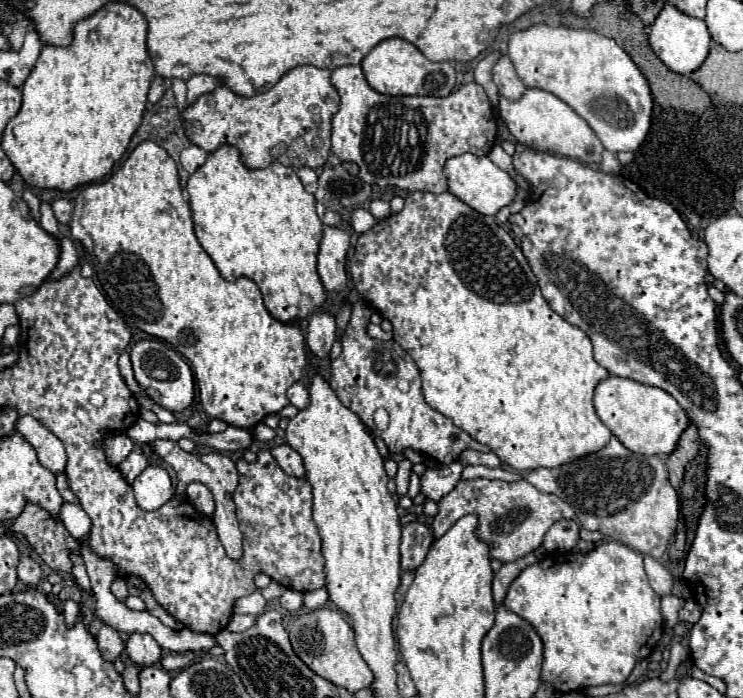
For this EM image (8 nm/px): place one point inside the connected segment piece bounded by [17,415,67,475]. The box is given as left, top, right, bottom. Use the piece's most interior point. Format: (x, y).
(50, 451)

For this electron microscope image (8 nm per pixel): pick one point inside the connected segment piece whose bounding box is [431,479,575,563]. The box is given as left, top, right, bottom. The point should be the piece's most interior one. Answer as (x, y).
(513, 517)

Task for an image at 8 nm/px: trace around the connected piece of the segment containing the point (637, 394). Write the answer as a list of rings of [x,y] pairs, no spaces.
[[[609,375],[599,381],[595,389],[595,409],[599,419],[611,429],[611,433],[633,453],[641,455],[669,455],[677,447],[683,429],[689,425],[687,413],[681,405],[663,389],[643,385],[633,379]]]

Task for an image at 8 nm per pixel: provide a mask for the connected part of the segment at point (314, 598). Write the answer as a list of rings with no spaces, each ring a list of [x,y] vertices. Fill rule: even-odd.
[[[323,587],[323,589],[315,589],[315,591],[307,591],[303,603],[307,609],[321,609],[327,603],[327,599],[329,599],[327,589]]]

